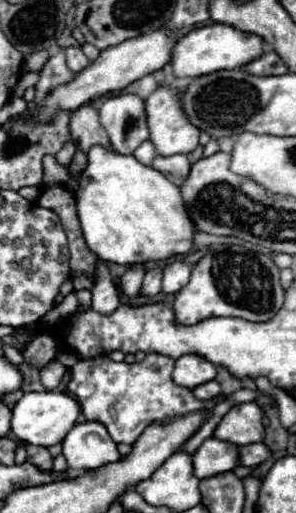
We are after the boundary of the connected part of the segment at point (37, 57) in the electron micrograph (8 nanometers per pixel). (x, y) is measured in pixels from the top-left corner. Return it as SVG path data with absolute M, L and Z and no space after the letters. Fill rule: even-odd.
M36 51L30 57L26 57L26 65L30 71L40 71L46 61L48 61L48 51Z

